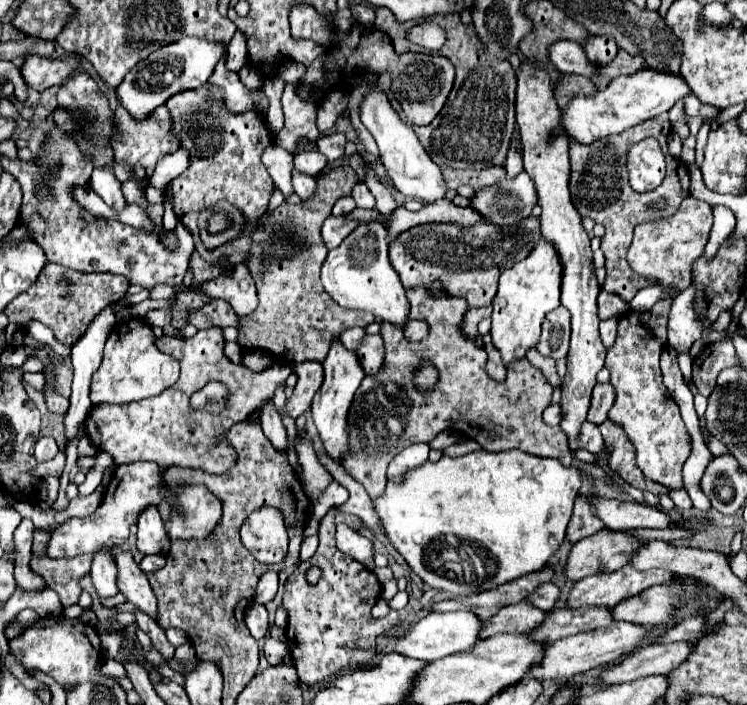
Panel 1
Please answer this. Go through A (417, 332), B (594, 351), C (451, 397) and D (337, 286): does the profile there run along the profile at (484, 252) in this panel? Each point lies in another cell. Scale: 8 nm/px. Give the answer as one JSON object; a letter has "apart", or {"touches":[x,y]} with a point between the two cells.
{"A":"apart","B":{"touches":[540,227]},"C":{"touches":[459,297]},"D":{"touches":[393,267]}}

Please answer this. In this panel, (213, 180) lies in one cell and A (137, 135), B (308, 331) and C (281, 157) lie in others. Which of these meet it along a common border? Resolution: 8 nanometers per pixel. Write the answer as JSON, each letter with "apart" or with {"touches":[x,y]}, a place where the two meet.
{"A":{"touches":[173,124]},"B":{"touches":[258,218]},"C":{"touches":[270,176]}}

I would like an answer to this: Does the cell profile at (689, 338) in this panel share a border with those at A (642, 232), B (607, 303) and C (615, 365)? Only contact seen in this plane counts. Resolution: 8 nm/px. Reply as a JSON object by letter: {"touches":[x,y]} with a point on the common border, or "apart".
{"A":{"touches":[681,292]},"B":"apart","C":{"touches":[667,322]}}

